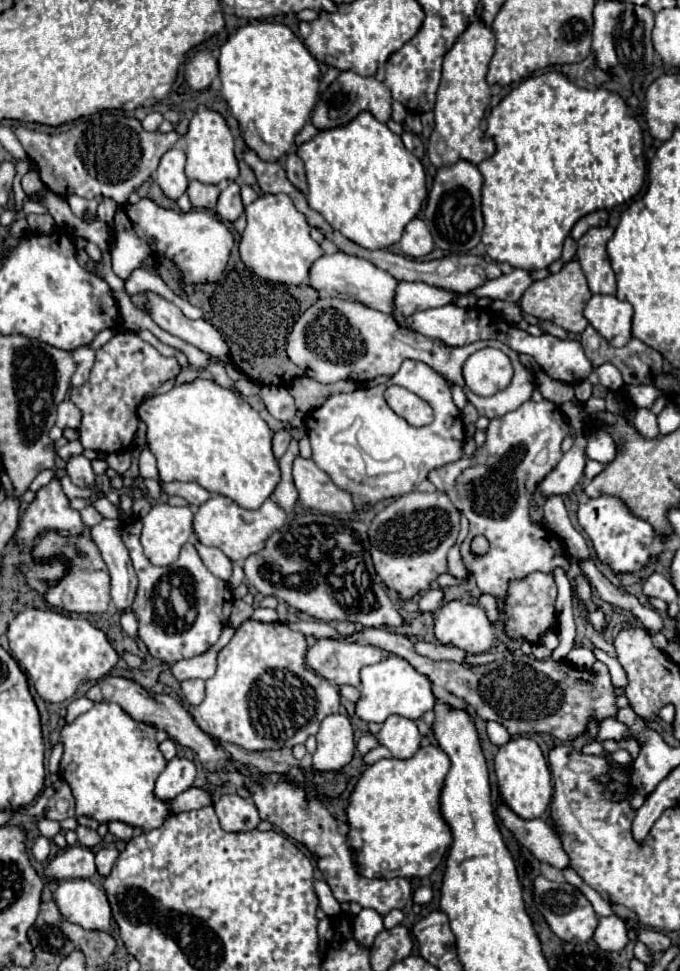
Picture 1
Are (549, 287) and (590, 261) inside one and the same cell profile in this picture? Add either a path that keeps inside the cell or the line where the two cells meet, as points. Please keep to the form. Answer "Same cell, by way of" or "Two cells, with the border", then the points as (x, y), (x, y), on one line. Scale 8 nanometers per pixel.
Two cells, with the border (576, 258), (583, 268), (583, 273), (587, 278), (592, 294)

